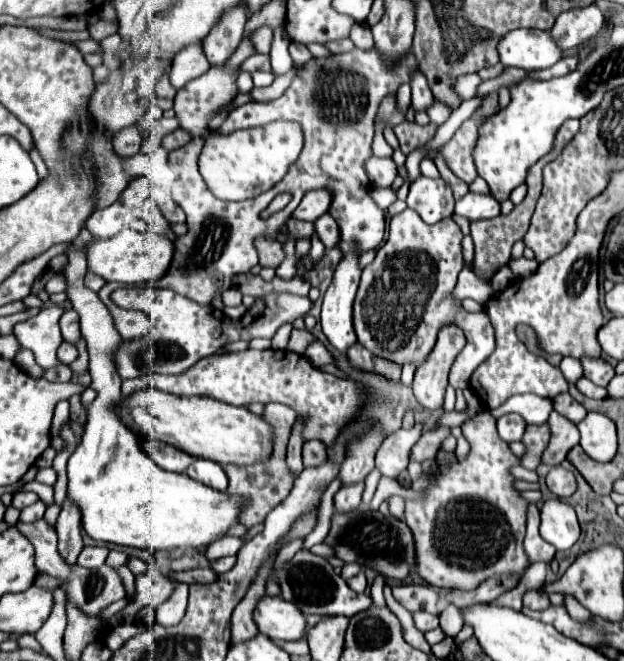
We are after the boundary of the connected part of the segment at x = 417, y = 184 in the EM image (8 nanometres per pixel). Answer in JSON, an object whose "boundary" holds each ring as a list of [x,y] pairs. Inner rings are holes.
{"boundary":[[[424,175],[418,177],[414,183],[410,183],[406,203],[430,225],[452,217],[454,213],[452,189],[448,183],[444,183],[444,179],[430,179]]]}

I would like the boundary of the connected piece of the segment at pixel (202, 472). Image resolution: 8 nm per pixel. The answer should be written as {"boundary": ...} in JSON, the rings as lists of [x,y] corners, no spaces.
{"boundary":[[[196,459],[196,463],[192,463],[192,467],[188,467],[186,475],[198,483],[204,483],[206,487],[216,489],[216,491],[226,491],[226,487],[228,487],[228,477],[224,475],[222,467],[214,461]]]}

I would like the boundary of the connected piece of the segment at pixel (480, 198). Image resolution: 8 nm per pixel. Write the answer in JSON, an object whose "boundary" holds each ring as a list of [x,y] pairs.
{"boundary":[[[468,193],[464,199],[456,201],[456,215],[462,215],[470,221],[494,219],[500,215],[500,203],[492,195]]]}

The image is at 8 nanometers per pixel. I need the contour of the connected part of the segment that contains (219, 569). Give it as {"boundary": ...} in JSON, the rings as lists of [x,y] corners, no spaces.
{"boundary":[[[220,557],[220,559],[212,561],[210,565],[212,565],[212,571],[220,575],[220,573],[226,573],[226,571],[230,571],[230,569],[234,567],[234,563],[236,563],[236,557]]]}

